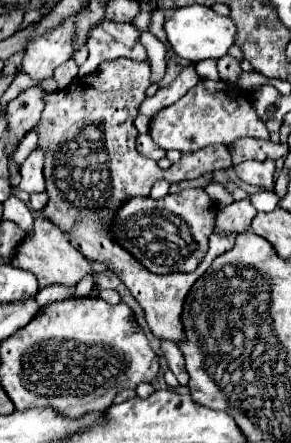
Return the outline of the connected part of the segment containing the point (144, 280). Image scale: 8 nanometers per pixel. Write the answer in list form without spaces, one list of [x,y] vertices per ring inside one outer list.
[[[114,59],[114,61],[102,63],[90,75],[76,77],[68,87],[54,91],[50,95],[44,95],[44,111],[36,125],[38,147],[44,151],[46,193],[50,197],[44,209],[44,215],[52,219],[52,223],[56,223],[62,231],[68,231],[68,227],[72,227],[72,245],[80,249],[86,259],[100,261],[118,275],[118,279],[128,287],[128,291],[134,295],[134,299],[144,309],[146,321],[154,337],[174,341],[178,345],[184,339],[184,325],[180,321],[184,299],[188,291],[192,289],[192,285],[196,283],[196,279],[202,277],[204,271],[210,267],[210,261],[200,263],[200,267],[188,275],[152,275],[146,267],[136,263],[136,259],[132,259],[128,251],[118,247],[118,243],[112,243],[112,237],[108,235],[108,223],[112,223],[112,213],[116,213],[116,207],[120,207],[124,199],[130,199],[134,195],[148,197],[154,181],[166,175],[154,163],[154,159],[142,157],[136,151],[138,131],[134,127],[134,119],[138,115],[140,103],[146,99],[144,93],[148,85],[150,85],[150,63]]]

